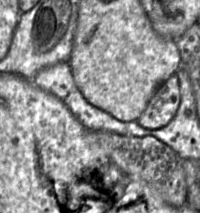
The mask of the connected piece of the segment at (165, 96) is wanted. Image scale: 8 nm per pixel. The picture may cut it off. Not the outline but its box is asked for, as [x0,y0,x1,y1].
[137,73,180,130]

